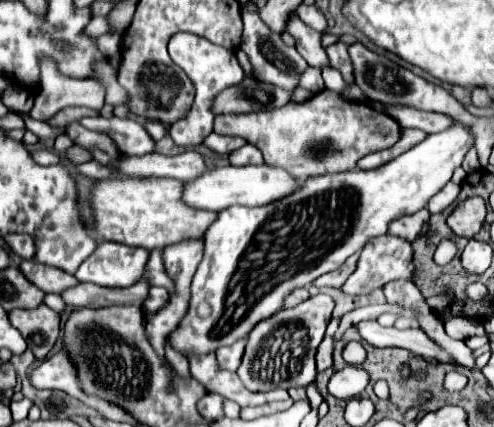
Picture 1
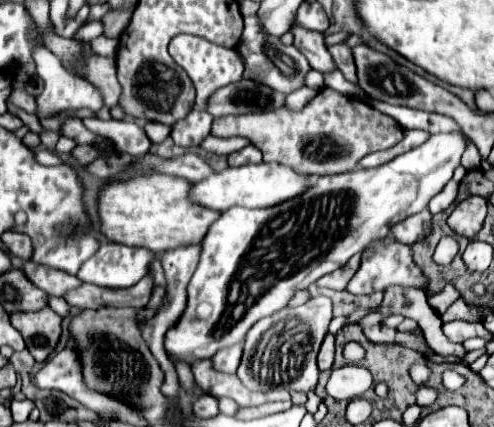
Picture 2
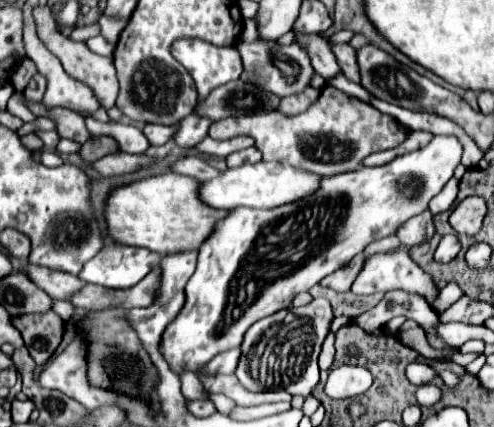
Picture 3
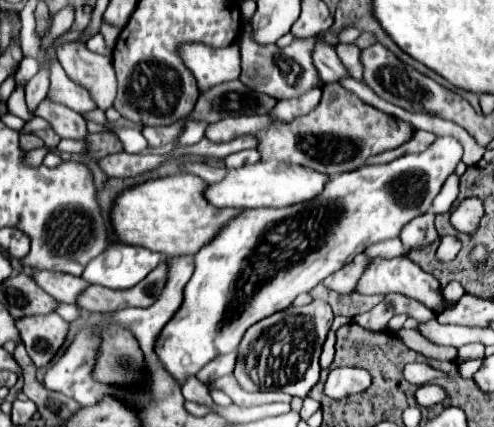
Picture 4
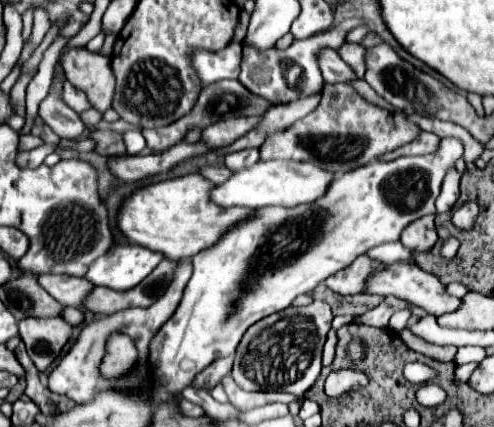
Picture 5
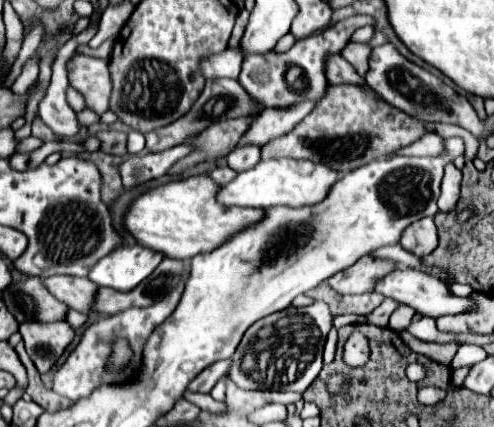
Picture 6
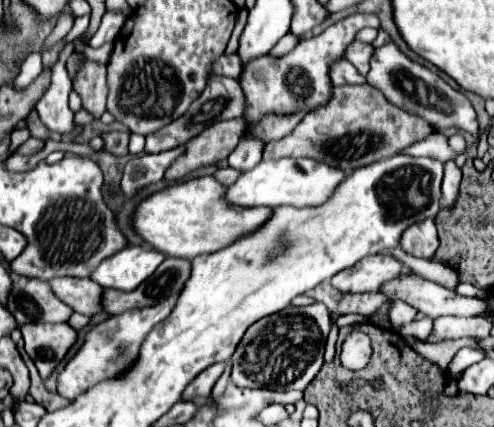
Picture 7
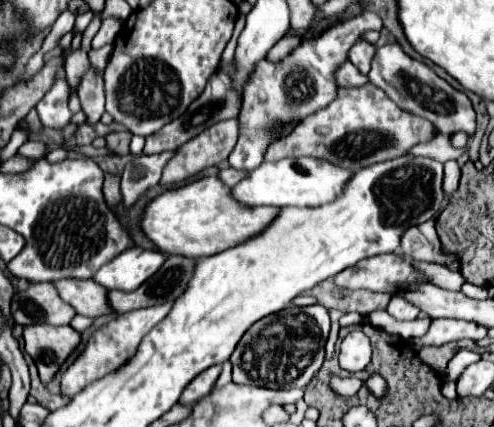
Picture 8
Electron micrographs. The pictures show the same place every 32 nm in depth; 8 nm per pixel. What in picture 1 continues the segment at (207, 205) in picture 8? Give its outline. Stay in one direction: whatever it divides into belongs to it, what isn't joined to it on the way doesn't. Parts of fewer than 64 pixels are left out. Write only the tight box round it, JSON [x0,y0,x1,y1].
[92,178,216,250]

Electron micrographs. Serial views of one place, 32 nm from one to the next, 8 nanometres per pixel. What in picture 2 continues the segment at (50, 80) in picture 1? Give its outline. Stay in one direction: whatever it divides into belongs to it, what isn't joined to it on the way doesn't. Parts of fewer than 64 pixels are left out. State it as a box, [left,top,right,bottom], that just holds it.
[32,44,102,118]

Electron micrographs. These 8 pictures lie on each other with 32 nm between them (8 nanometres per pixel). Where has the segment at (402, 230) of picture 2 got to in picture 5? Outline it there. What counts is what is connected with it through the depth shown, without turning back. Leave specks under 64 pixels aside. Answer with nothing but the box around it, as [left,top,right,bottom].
[400,216,438,252]

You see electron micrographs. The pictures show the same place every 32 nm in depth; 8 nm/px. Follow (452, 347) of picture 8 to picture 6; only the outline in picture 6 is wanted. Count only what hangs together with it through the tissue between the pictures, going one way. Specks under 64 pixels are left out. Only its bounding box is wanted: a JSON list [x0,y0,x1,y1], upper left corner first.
[400,332,460,366]

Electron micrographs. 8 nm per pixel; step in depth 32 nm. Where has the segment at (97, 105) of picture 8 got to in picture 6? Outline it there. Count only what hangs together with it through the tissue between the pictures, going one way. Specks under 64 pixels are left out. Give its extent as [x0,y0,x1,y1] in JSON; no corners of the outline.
[66,52,112,116]

